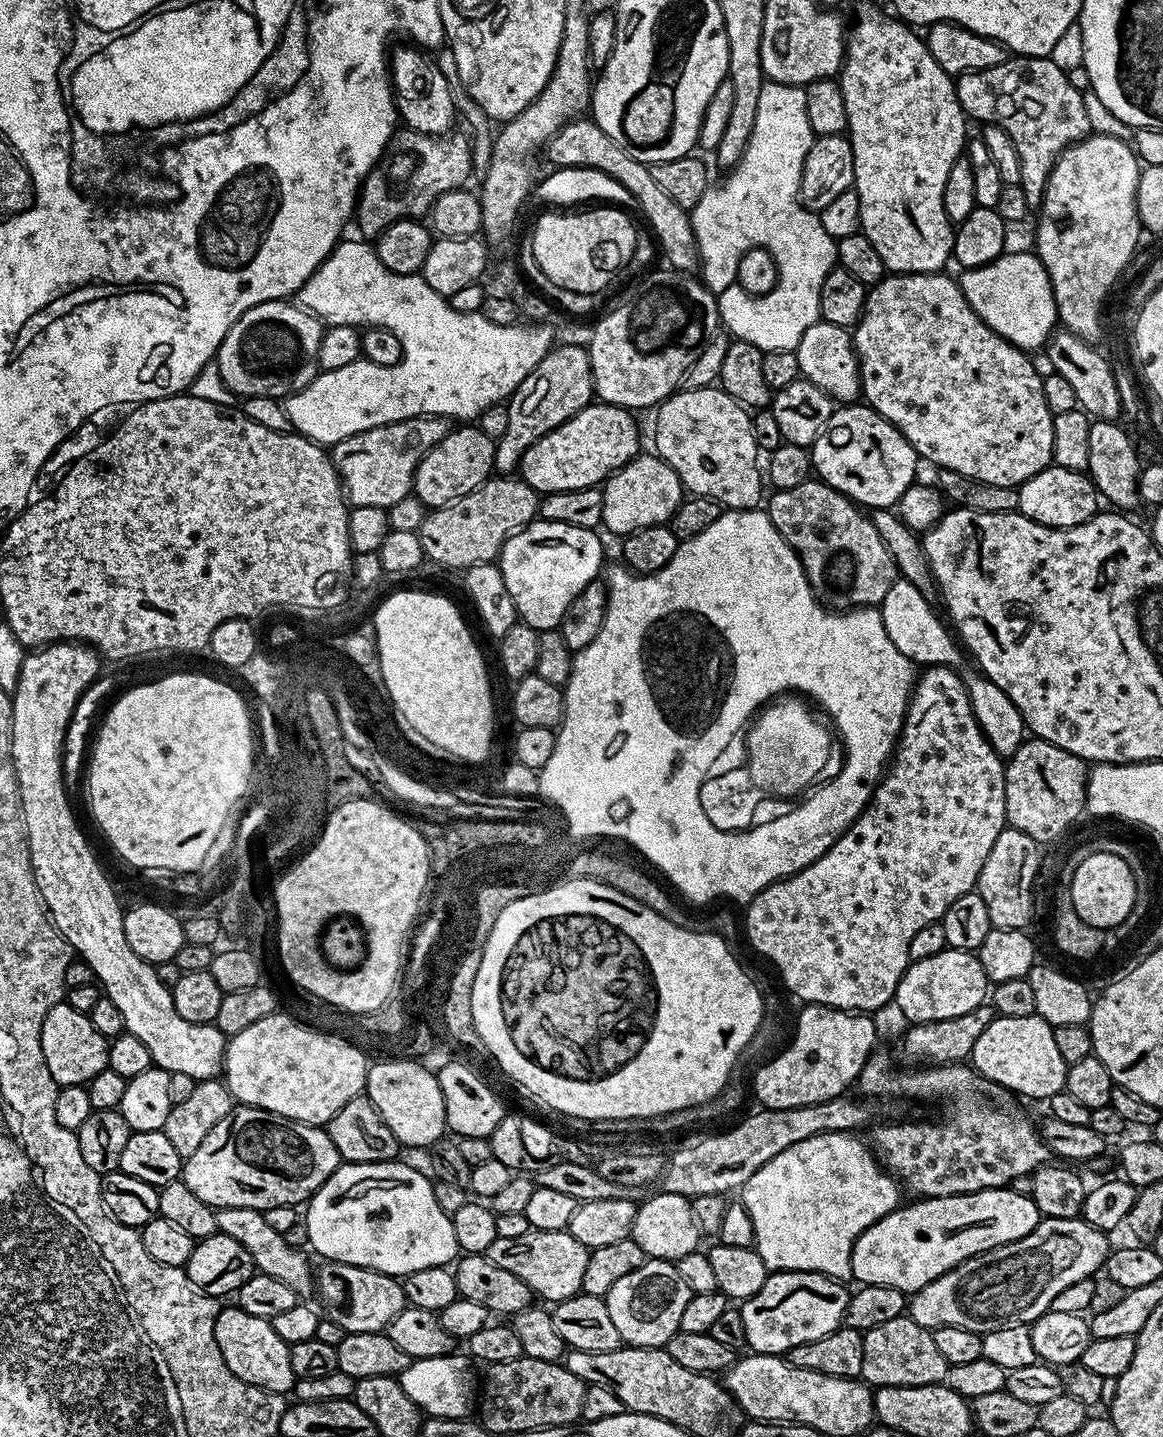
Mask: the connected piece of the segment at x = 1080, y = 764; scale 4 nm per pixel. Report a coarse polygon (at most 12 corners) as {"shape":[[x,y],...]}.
{"shape":[[1025,739],[1004,766],[1004,818],[1037,844],[1086,808],[1090,768]]}

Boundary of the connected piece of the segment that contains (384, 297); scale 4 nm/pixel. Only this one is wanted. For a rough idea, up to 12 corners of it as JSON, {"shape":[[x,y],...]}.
{"shape":[[341,239],[298,303],[385,328],[377,376],[317,374],[282,407],[331,446],[415,416],[472,422],[553,347],[462,314]]}

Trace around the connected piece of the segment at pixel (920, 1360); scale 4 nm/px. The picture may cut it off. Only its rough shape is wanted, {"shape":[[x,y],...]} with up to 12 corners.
{"shape":[[905,1314],[864,1333],[873,1389],[942,1384],[932,1329]]}

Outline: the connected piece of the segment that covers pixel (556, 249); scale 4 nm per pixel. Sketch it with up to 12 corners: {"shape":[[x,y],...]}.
{"shape":[[616,206],[545,212],[530,233],[542,274],[603,293],[638,228]]}

